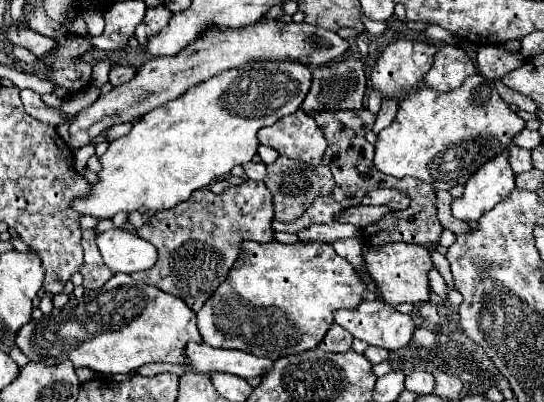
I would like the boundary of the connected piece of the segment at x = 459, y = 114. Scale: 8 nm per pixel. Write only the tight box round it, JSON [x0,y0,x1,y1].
[373,72,525,190]

